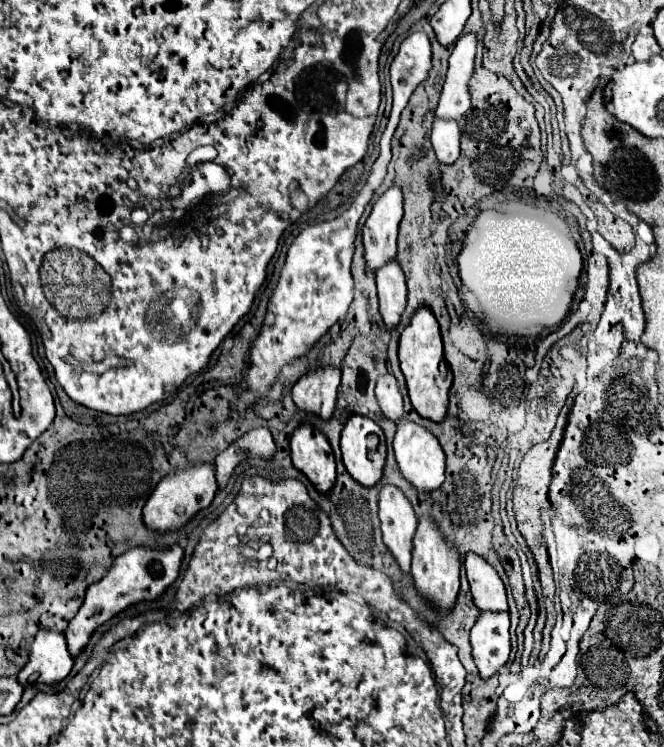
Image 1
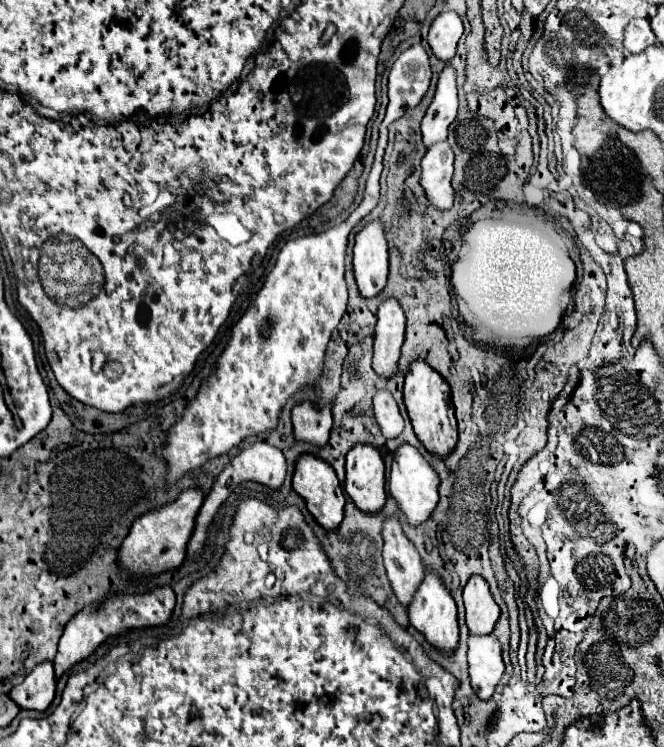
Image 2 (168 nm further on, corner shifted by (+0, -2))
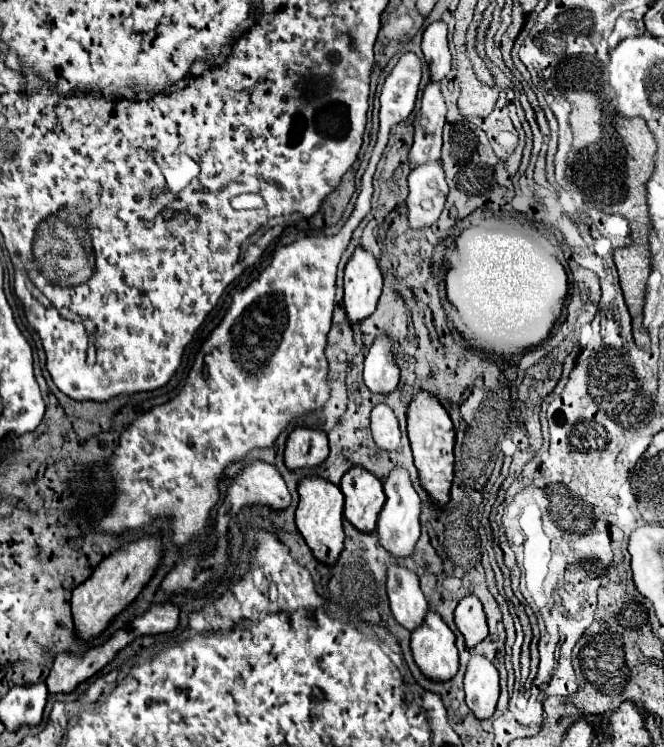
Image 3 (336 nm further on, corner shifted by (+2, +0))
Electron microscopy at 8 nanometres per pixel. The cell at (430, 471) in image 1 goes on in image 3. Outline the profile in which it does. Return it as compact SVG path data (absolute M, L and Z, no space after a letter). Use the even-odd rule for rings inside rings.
M396 467L390 477L384 483L384 493L386 493L386 503L378 515L378 525L376 525L376 533L378 533L378 543L396 559L404 559L410 557L414 553L414 545L420 537L420 497L418 493L412 489L410 477L406 473L406 469Z

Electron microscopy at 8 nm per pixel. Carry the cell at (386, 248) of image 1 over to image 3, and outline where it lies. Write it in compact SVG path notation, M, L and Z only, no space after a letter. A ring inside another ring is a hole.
M358 247L344 269L344 311L346 319L360 323L376 309L382 293L382 273L376 259Z

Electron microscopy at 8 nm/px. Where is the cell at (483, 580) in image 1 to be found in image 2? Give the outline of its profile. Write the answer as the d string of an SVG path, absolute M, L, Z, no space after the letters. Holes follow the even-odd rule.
M472 575L468 579L468 583L464 585L464 607L470 633L486 635L494 631L494 625L500 617L500 607L494 601L484 577Z

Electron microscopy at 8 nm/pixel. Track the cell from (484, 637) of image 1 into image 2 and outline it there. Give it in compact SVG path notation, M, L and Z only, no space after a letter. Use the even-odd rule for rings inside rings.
M494 633L468 637L468 665L472 689L480 699L490 699L504 675L502 645Z

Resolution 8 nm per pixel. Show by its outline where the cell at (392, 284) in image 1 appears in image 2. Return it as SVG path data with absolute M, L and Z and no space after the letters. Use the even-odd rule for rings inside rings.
M388 297L378 307L378 323L374 333L374 369L380 377L392 377L398 371L400 347L404 343L406 315L402 305Z

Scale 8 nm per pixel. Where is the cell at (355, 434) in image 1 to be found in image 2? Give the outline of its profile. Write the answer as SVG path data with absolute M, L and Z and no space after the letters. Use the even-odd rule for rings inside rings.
M356 443L346 455L346 493L360 511L376 513L386 501L384 459L368 443Z

